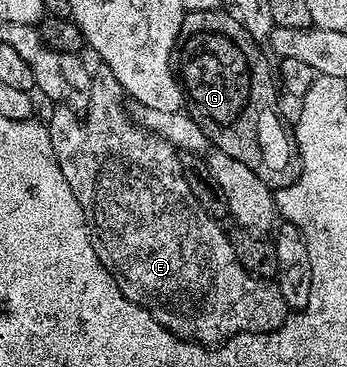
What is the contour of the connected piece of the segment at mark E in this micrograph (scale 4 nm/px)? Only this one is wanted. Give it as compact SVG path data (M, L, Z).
M99 68L99 71L94 71L91 99L82 117L76 111L66 108L55 108L52 111L51 119L46 119L45 125L49 132L49 140L53 144L53 156L57 156L57 164L61 164L61 176L65 176L69 188L73 188L73 196L77 196L77 204L81 204L81 212L85 212L87 229L91 232L91 243L95 249L95 255L101 260L101 264L105 264L107 271L118 282L119 291L122 292L126 301L145 308L153 316L153 320L157 320L157 324L161 324L170 334L186 338L188 342L197 342L200 346L217 346L235 334L268 334L281 328L281 324L289 317L289 307L281 296L279 287L275 285L274 281L258 278L245 272L245 268L241 268L235 250L231 246L228 231L226 229L223 231L219 227L222 225L216 219L209 217L205 208L201 208L201 204L197 204L197 196L193 196L193 192L189 192L189 184L185 184L183 175L183 164L175 147L161 136L144 130L142 126L135 125L128 107L125 105L125 95L121 84L117 80L117 76L113 76L111 70Z

